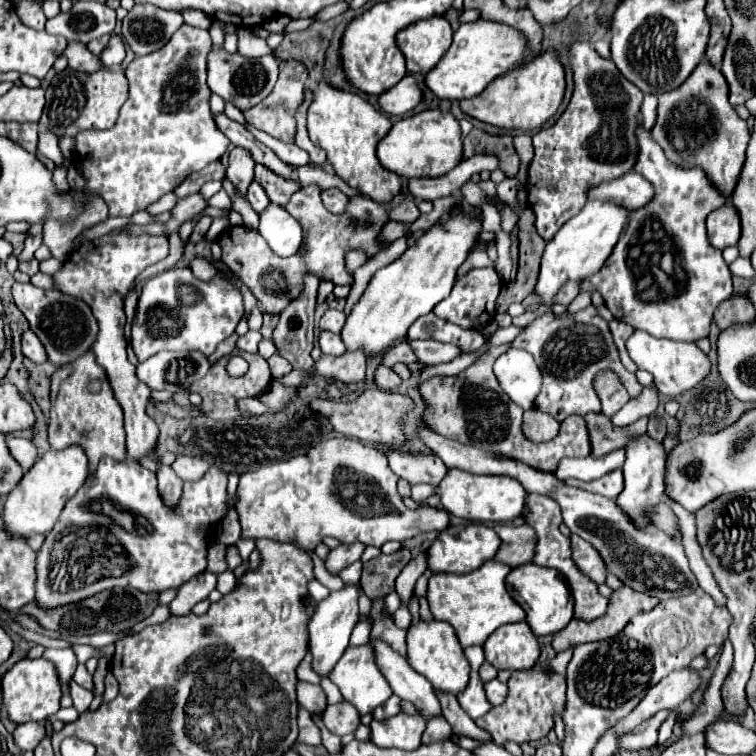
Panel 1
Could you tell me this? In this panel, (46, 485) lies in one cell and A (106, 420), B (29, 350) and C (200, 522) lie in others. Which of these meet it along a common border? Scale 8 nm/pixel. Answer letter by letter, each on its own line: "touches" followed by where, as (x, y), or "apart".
A: touches (83, 450)
B: apart
C: touches (66, 502)

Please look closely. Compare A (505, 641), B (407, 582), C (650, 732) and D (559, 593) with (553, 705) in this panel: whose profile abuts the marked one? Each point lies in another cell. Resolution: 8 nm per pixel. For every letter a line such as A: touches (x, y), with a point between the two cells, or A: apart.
A: touches (524, 668)
B: apart
C: apart
D: apart

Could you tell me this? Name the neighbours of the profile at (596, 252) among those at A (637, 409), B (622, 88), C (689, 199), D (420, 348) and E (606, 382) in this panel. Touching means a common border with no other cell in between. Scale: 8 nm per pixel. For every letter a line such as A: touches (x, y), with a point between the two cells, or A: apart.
A: apart
B: touches (567, 220)
C: touches (613, 248)
D: apart
E: apart

